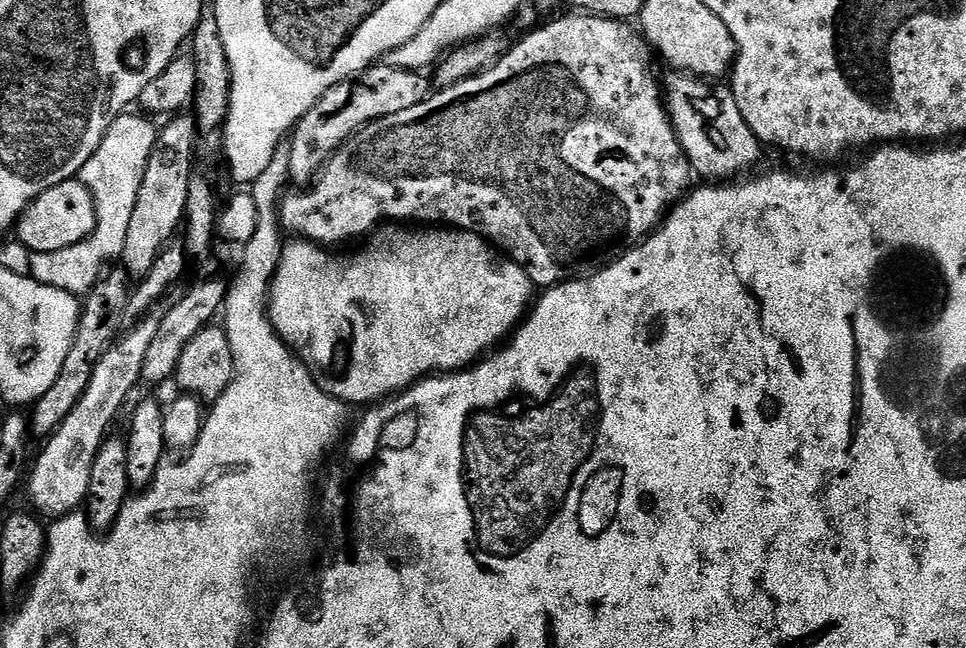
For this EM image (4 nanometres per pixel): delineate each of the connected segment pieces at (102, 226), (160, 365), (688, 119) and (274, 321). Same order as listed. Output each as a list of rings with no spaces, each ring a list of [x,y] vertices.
[[[125,110],[114,118],[98,150],[94,150],[90,162],[86,162],[86,166],[82,166],[80,171],[78,179],[90,190],[96,207],[96,225],[92,232],[82,242],[66,246],[66,250],[34,252],[27,257],[27,275],[38,283],[66,290],[74,297],[83,298],[92,291],[93,284],[105,271],[104,264],[111,260],[119,261],[123,257],[130,214],[134,214],[138,186],[142,186],[142,174],[146,174],[146,162],[150,162],[150,150],[154,150],[158,131],[157,125],[152,125],[155,123],[147,115],[135,116],[134,113],[135,111]]]
[[[200,280],[176,305],[169,307],[158,328],[158,332],[151,339],[147,347],[146,358],[142,363],[140,379],[144,384],[160,384],[163,380],[171,381],[176,374],[178,358],[182,358],[182,350],[194,334],[203,328],[209,327],[212,320],[221,315],[224,299],[228,297],[229,285],[220,280]]]
[[[672,70],[667,74],[669,76],[662,80],[662,95],[691,171],[705,176],[708,179],[705,181],[724,182],[754,167],[760,160],[762,145],[754,130],[746,126],[746,118],[742,118],[742,110],[738,110],[738,102],[734,102],[731,87],[686,72]]]
[[[381,226],[367,237],[368,245],[358,249],[353,256],[335,256],[332,253],[335,251],[303,238],[296,238],[291,242],[293,244],[285,243],[280,249],[280,261],[268,289],[268,321],[272,324],[272,331],[308,365],[313,373],[318,374],[324,391],[348,406],[371,406],[403,392],[405,388],[412,387],[417,380],[423,380],[425,376],[458,372],[477,363],[485,354],[491,353],[523,321],[534,300],[534,285],[526,270],[522,270],[515,262],[493,248],[484,237],[476,236],[472,232],[441,230],[436,226]]]

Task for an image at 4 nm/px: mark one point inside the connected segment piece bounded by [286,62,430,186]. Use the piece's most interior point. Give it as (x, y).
(379, 91)

